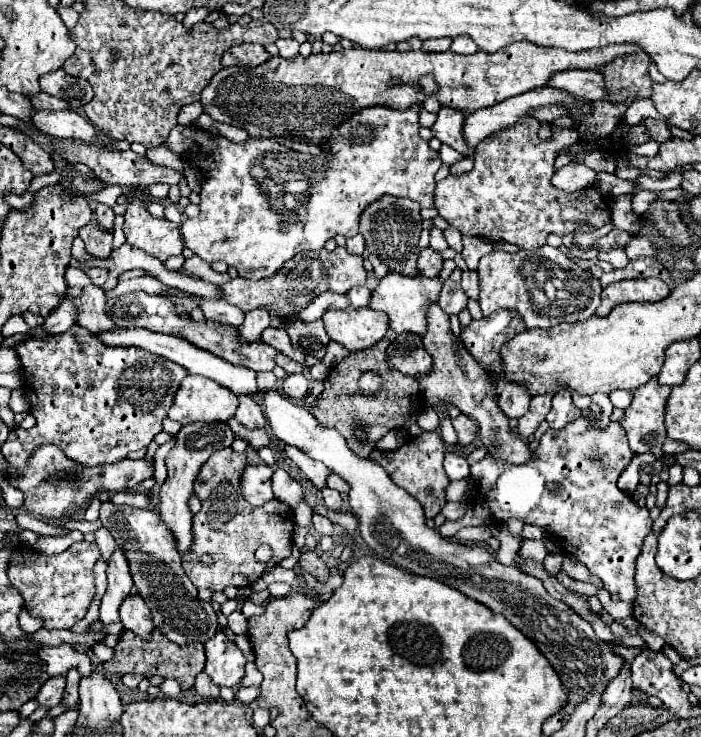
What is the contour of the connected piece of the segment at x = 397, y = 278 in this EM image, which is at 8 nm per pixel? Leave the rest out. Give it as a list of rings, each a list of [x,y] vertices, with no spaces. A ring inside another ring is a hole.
[[[386,274],[380,284],[376,286],[376,290],[372,292],[370,298],[370,308],[374,310],[382,310],[388,314],[390,318],[390,328],[400,334],[400,332],[416,332],[416,334],[424,334],[426,332],[426,316],[422,310],[422,304],[426,300],[438,300],[440,294],[440,280],[438,278],[422,278],[422,276],[402,276],[402,274]]]

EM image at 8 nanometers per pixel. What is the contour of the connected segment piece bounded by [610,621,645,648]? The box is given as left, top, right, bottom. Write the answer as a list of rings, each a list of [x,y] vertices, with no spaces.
[[[616,621],[610,625],[610,628],[622,645],[641,648],[645,643],[639,634],[632,635],[628,633],[625,627]]]

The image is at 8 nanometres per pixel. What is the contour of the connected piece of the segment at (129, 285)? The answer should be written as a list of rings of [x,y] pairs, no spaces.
[[[140,276],[140,278],[132,278],[132,280],[122,280],[118,282],[116,288],[106,290],[106,298],[116,298],[120,294],[128,294],[128,292],[138,292],[144,290],[148,294],[168,294],[164,290],[164,284],[152,276]]]

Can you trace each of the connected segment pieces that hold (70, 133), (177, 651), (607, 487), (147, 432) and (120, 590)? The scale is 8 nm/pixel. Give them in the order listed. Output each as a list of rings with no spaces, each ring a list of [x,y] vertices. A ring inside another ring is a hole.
[[[32,110],[32,122],[44,134],[56,138],[76,138],[84,142],[92,142],[96,128],[82,118],[76,110]]]
[[[124,630],[124,634],[120,636],[120,642],[116,644],[116,654],[110,662],[102,664],[102,670],[108,678],[120,674],[142,674],[142,676],[164,676],[164,678],[174,678],[182,690],[190,690],[194,688],[194,678],[198,672],[204,670],[204,646],[200,642],[192,642],[186,646],[178,646],[172,644],[168,638],[164,638],[160,632],[152,630],[152,636],[148,640],[140,640],[140,636]]]
[[[578,418],[578,420],[574,420],[572,424],[568,424],[564,430],[552,430],[552,428],[550,428],[550,430],[542,436],[540,446],[538,446],[534,452],[536,452],[536,460],[530,460],[530,462],[526,462],[526,464],[522,464],[522,466],[510,466],[510,464],[498,462],[498,460],[494,460],[490,454],[484,456],[480,462],[476,462],[476,464],[470,466],[470,470],[472,470],[470,474],[472,474],[472,478],[476,480],[478,496],[480,496],[482,504],[486,504],[486,506],[490,508],[492,520],[494,520],[494,522],[506,522],[506,520],[510,520],[510,518],[518,518],[518,520],[522,520],[524,524],[552,526],[552,534],[554,534],[560,542],[564,542],[564,550],[570,552],[570,554],[574,554],[580,562],[584,562],[584,564],[588,566],[588,570],[604,582],[604,588],[606,588],[610,594],[618,594],[620,600],[626,600],[626,602],[634,600],[634,596],[636,596],[636,586],[634,586],[634,562],[636,562],[638,552],[640,552],[638,546],[642,546],[646,534],[648,534],[650,528],[652,528],[652,518],[650,518],[650,512],[648,512],[646,508],[638,508],[638,504],[636,504],[628,494],[624,494],[624,492],[616,486],[618,476],[620,476],[622,470],[630,464],[630,458],[632,458],[632,454],[634,454],[634,452],[630,450],[630,446],[628,446],[628,438],[626,438],[626,432],[624,432],[622,424],[618,424],[618,422],[610,422],[608,428],[604,430],[604,428],[596,428],[590,420]],[[592,458],[600,458],[600,462],[604,464],[604,468],[596,466],[596,464],[592,462]]]
[[[74,324],[68,332],[60,336],[50,336],[46,340],[24,338],[14,346],[24,374],[24,394],[30,398],[30,412],[36,424],[30,430],[12,428],[8,440],[2,444],[4,458],[22,468],[34,448],[40,444],[56,444],[64,454],[82,466],[98,466],[106,462],[124,460],[128,452],[146,448],[152,438],[162,432],[162,420],[172,406],[174,392],[178,390],[182,378],[188,374],[178,364],[170,360],[160,360],[142,348],[112,348],[102,344],[92,332]]]
[[[116,548],[116,552],[112,554],[112,558],[108,562],[108,590],[100,604],[102,626],[120,622],[118,608],[124,602],[124,598],[130,594],[132,586],[134,586],[134,582],[132,582],[130,570],[128,570],[128,562],[126,562],[122,550]]]

